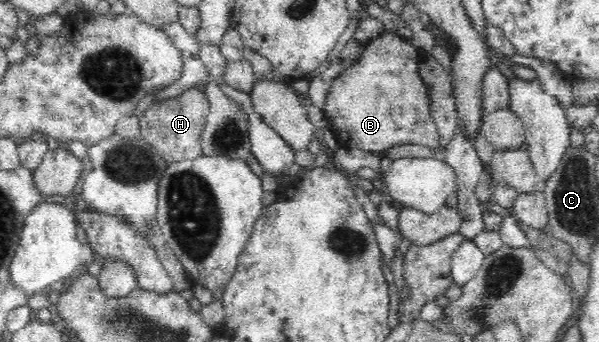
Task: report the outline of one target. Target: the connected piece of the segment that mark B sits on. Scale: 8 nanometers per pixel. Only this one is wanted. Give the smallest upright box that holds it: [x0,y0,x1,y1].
[323,31,441,154]

